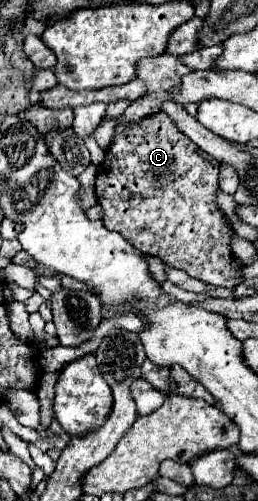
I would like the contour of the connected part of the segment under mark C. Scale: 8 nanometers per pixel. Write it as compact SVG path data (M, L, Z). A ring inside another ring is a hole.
M164 112L134 126L118 124L114 144L106 152L104 162L98 166L96 176L96 198L104 210L104 226L120 232L140 252L158 256L170 268L184 270L188 276L212 286L232 288L242 278L240 268L234 266L230 228L224 222L222 210L216 206L218 168L218 160L202 152Z

